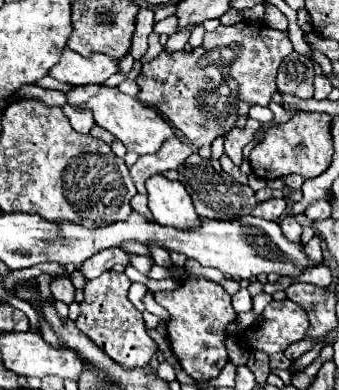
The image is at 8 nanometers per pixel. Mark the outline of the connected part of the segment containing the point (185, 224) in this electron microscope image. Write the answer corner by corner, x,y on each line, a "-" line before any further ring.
157,174
147,180
147,192
149,210
153,212
157,224
177,230
191,230
199,226
201,216
195,212
191,196
181,182
173,182

